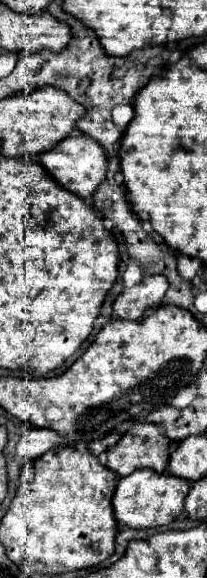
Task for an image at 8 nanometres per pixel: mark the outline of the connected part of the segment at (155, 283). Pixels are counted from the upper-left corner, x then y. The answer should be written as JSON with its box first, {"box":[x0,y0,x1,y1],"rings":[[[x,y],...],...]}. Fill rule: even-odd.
{"box":[113,276,167,320],"rings":[[[145,276],[139,284],[125,288],[113,302],[113,312],[121,320],[141,318],[147,308],[159,306],[167,292],[167,278],[163,276]]]}

